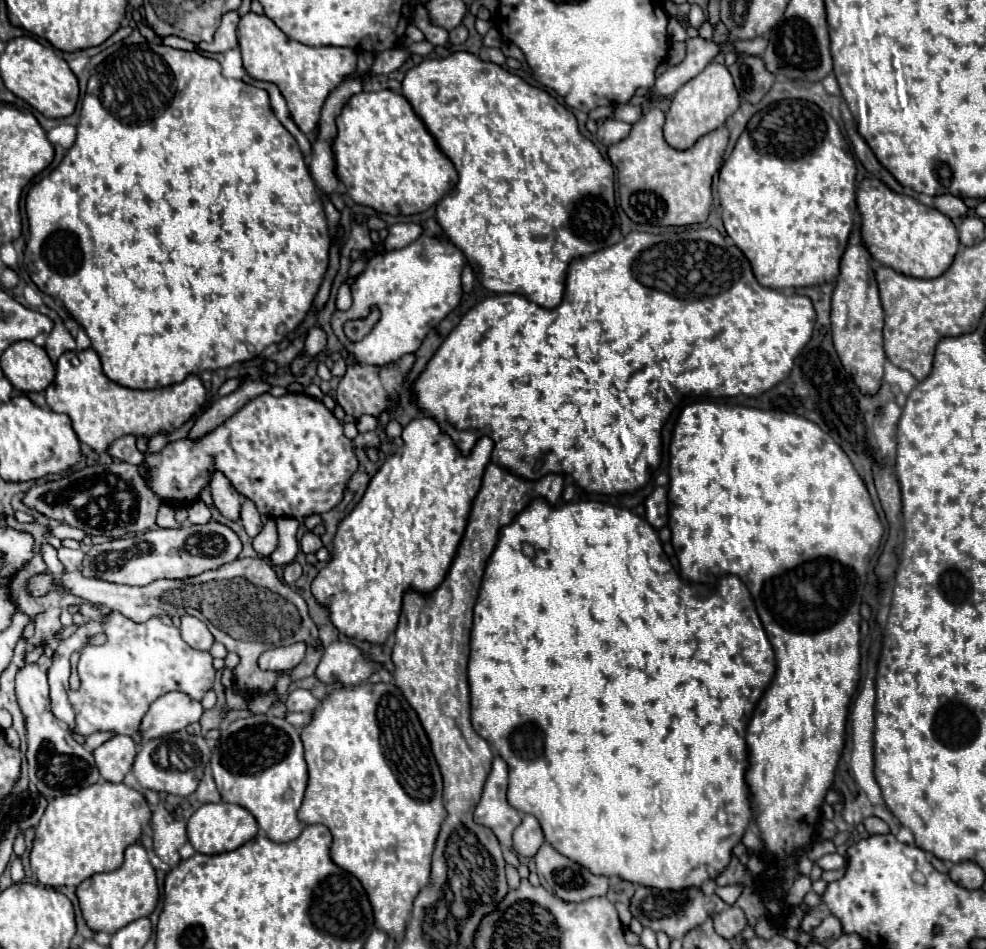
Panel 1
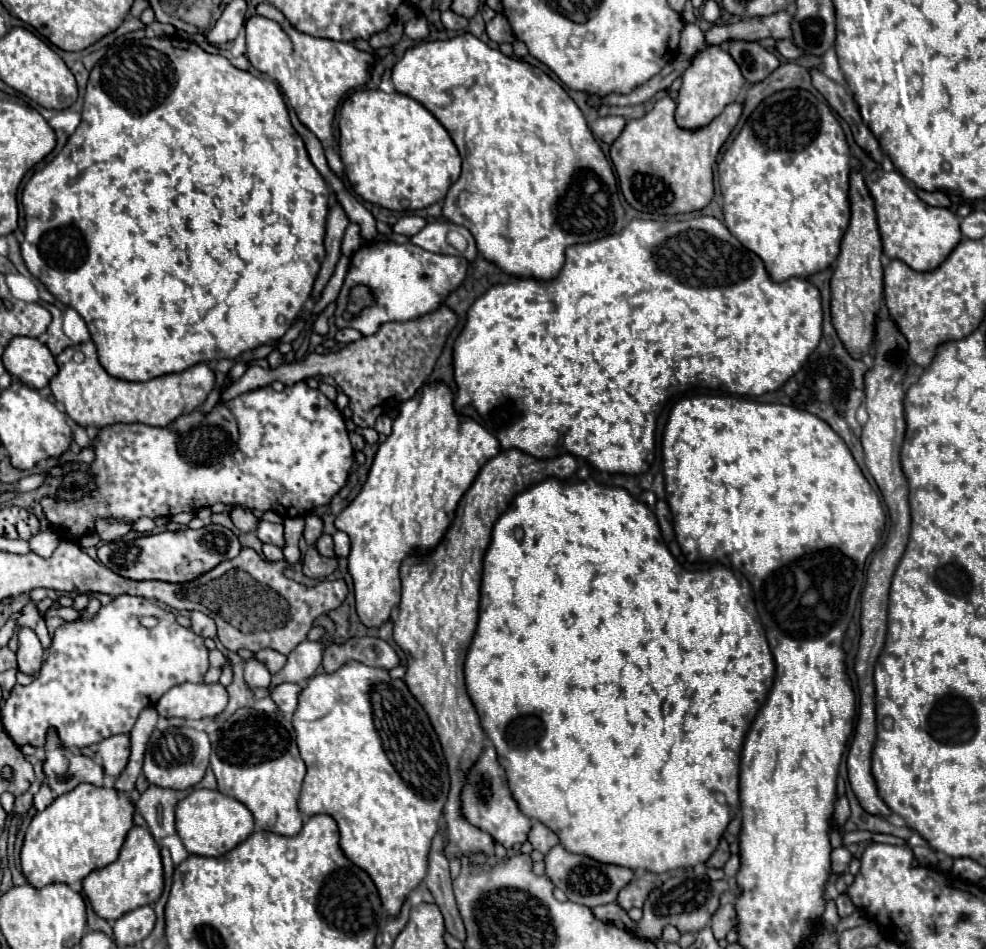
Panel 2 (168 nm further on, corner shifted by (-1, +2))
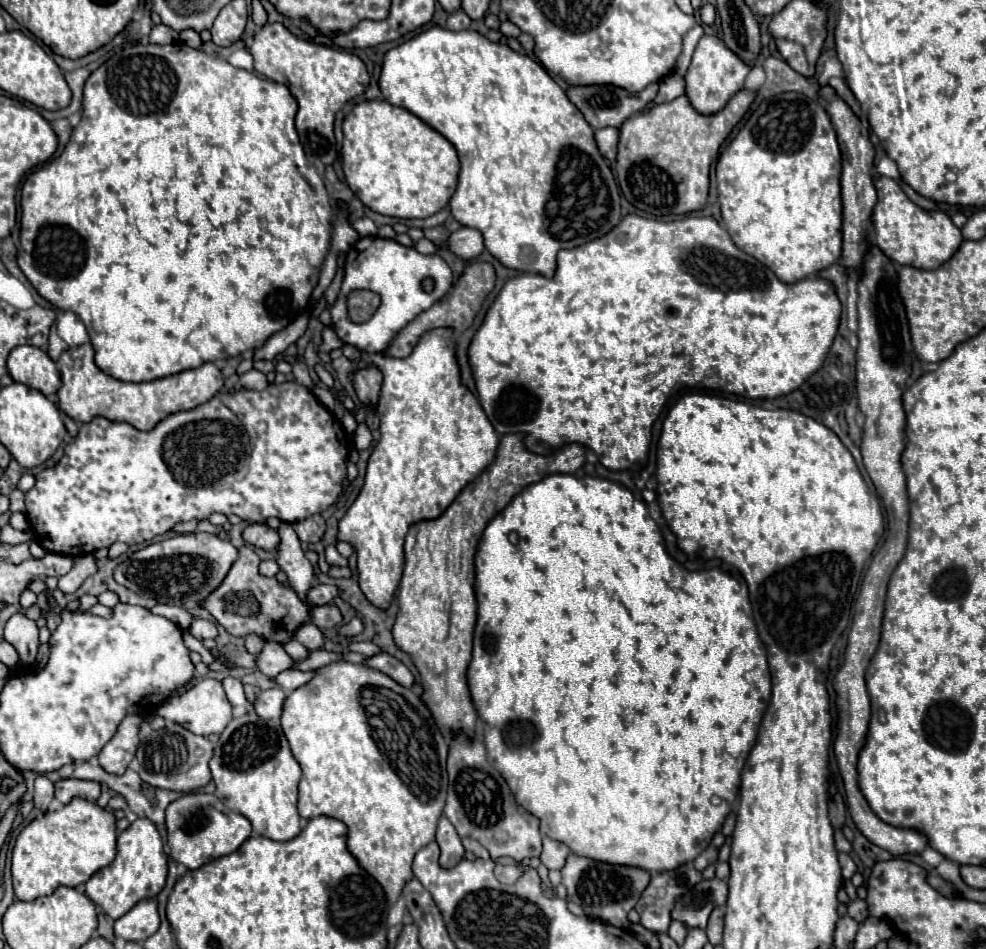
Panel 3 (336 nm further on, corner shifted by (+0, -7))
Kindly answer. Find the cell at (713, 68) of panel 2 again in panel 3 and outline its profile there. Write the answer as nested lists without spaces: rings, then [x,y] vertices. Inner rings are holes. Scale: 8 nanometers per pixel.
[[[704,35],[698,45],[696,51],[692,55],[692,63],[686,71],[686,95],[690,97],[690,103],[694,105],[696,111],[700,113],[718,113],[728,99],[740,91],[744,87],[744,79],[750,73],[752,65],[742,61],[734,51],[730,51],[724,41],[716,35]]]

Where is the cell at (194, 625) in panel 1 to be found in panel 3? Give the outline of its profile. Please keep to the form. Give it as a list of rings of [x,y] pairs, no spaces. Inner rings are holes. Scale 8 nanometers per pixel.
[[[196,619],[192,625],[190,625],[190,633],[196,637],[196,639],[216,639],[218,637],[218,629],[216,629],[216,623],[214,621],[208,621],[208,619]]]

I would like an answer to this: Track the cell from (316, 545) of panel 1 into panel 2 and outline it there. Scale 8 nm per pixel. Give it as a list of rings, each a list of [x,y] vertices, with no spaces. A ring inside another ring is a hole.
[[[321,534],[319,540],[315,542],[315,548],[319,550],[321,556],[333,556],[333,538],[329,534]]]

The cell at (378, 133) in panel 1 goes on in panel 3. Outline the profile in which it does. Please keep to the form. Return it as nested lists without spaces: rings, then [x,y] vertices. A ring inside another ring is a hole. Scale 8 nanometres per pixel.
[[[362,101],[344,117],[342,169],[348,187],[376,213],[414,219],[444,209],[456,191],[460,161],[456,149],[416,115],[388,101]]]

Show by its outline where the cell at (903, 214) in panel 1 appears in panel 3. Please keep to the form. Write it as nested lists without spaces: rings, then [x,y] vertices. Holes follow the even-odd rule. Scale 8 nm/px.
[[[876,175],[874,187],[878,191],[878,203],[872,209],[872,227],[874,227],[874,243],[896,263],[912,265],[918,269],[934,269],[946,263],[950,255],[960,247],[962,233],[952,223],[952,219],[942,211],[926,211],[914,205],[902,187],[890,179]]]

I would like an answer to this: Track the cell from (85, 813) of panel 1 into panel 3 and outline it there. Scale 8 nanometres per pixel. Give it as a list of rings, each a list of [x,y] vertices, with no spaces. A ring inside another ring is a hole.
[[[72,799],[64,809],[46,813],[40,819],[34,819],[30,825],[22,829],[22,833],[16,839],[14,851],[12,851],[12,885],[14,895],[20,901],[34,901],[38,897],[52,895],[58,887],[78,887],[90,879],[98,869],[108,867],[114,861],[116,855],[116,819],[110,811],[98,807],[96,803],[90,803],[86,799]]]

